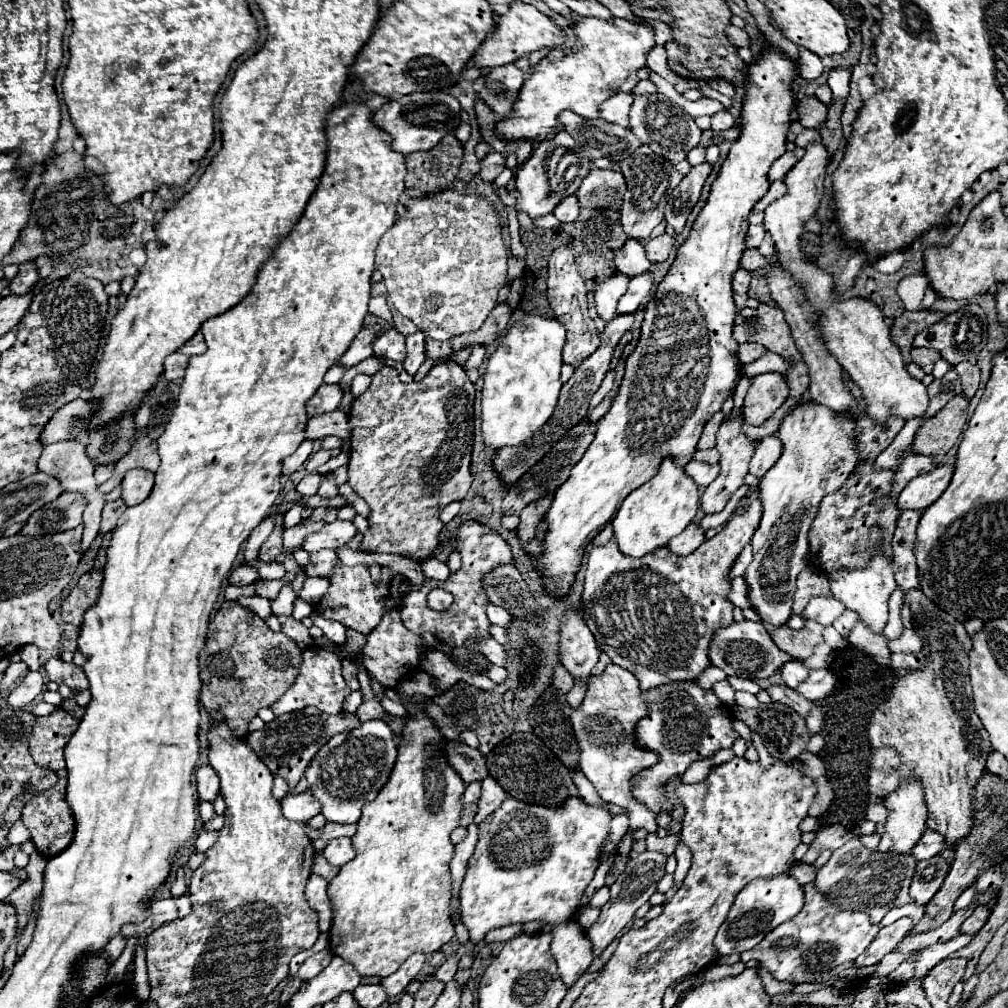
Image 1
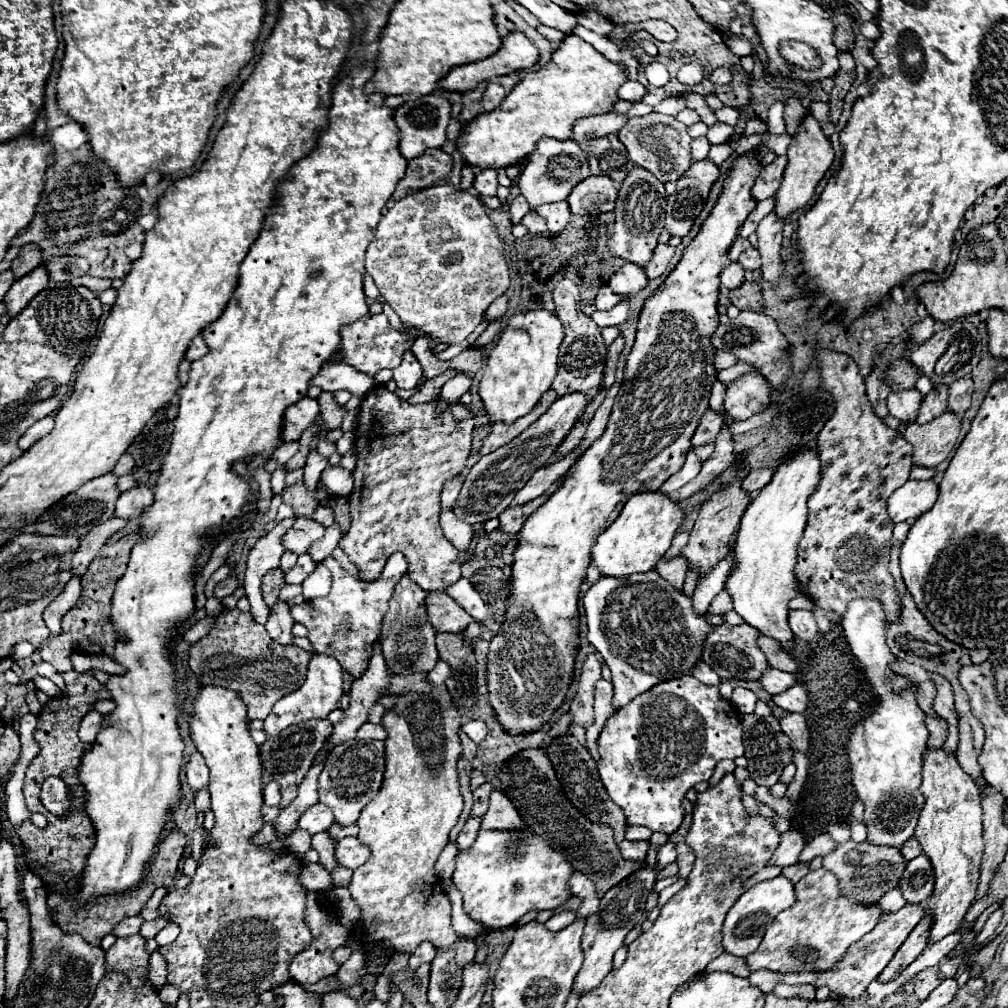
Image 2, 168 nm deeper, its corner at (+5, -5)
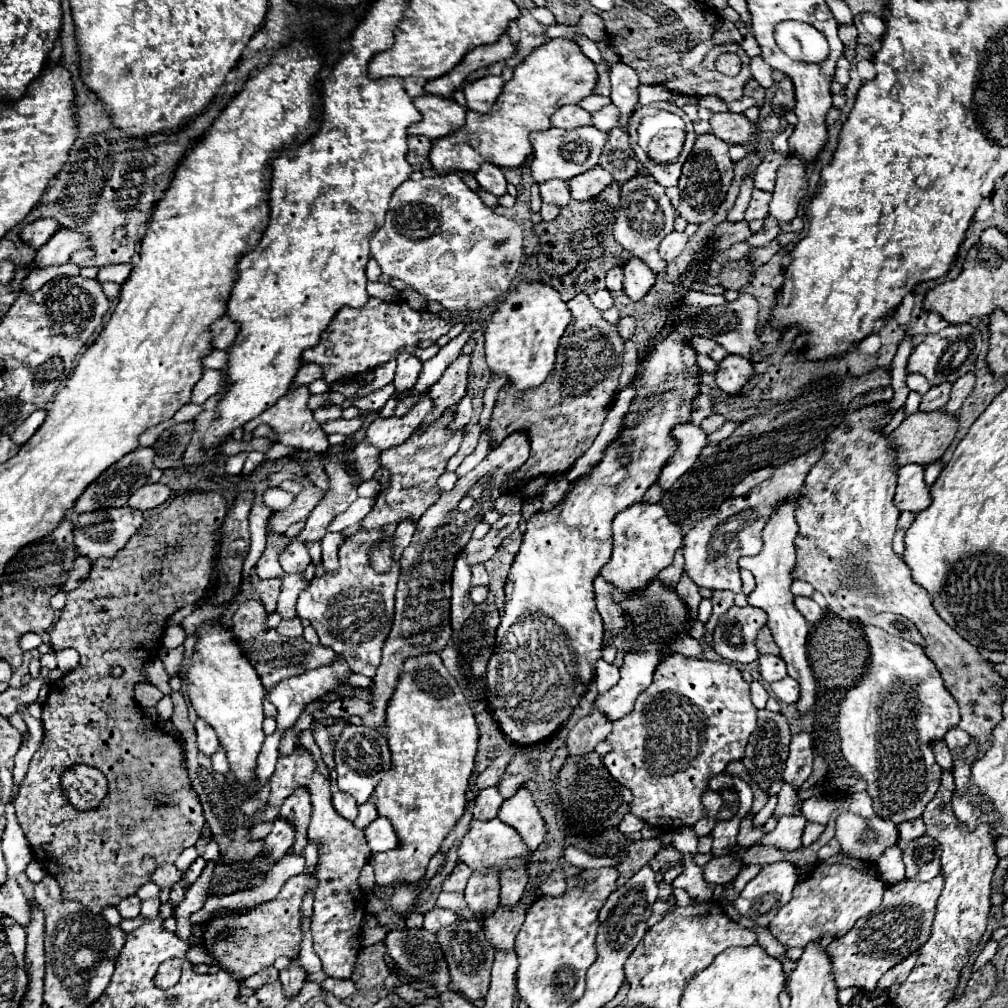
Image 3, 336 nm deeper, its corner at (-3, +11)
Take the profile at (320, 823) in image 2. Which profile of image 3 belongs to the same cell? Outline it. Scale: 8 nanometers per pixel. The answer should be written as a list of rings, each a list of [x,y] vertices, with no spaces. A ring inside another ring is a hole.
[[[336,792],[336,794],[332,794],[332,804],[334,804],[334,808],[344,816],[344,818],[348,818],[348,820],[356,820],[356,816],[358,816],[358,802],[350,796],[350,794],[346,794],[346,792]]]

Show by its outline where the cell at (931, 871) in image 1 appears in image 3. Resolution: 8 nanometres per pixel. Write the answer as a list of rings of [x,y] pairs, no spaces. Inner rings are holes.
[[[928,834],[912,840],[904,852],[906,878],[926,882],[938,876],[940,874],[940,854],[942,854],[940,844]]]

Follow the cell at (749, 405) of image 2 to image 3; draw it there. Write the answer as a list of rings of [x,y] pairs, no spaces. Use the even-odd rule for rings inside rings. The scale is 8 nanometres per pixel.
[[[726,356],[716,370],[716,384],[726,394],[740,394],[752,374],[752,362],[744,356]]]

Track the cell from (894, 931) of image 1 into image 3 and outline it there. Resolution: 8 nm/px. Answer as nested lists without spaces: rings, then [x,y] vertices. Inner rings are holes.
[[[938,874],[930,882],[902,880],[898,884],[888,886],[882,904],[868,916],[860,918],[848,934],[836,938],[828,946],[836,972],[836,984],[840,984],[840,988],[862,988],[864,992],[874,992],[882,974],[886,974],[906,956],[918,952],[928,942],[936,914],[936,900],[942,888],[942,874]]]

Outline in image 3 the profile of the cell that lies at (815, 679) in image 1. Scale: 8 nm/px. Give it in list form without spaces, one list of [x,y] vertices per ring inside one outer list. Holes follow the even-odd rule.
[[[786,676],[786,678],[780,680],[780,682],[772,682],[770,688],[772,688],[774,696],[776,696],[778,700],[786,702],[786,704],[794,704],[794,702],[798,700],[798,696],[800,696],[800,686],[798,686],[798,682],[796,682],[794,678],[790,678],[790,676]]]

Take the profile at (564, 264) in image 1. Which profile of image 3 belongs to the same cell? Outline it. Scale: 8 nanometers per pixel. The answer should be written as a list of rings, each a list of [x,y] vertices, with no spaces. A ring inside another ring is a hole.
[[[586,294],[568,302],[572,320],[560,340],[556,364],[544,384],[528,390],[516,390],[510,382],[502,386],[490,418],[490,440],[496,448],[506,436],[526,432],[530,440],[530,458],[506,480],[512,492],[522,490],[538,476],[564,474],[596,440],[602,430],[606,410],[618,392],[624,340],[614,324],[602,318]]]

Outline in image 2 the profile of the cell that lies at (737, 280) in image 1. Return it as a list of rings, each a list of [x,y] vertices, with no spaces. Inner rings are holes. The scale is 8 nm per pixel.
[[[732,262],[728,268],[722,270],[722,274],[720,274],[720,282],[722,282],[722,286],[728,288],[728,290],[736,290],[736,288],[740,288],[742,282],[744,282],[744,268],[740,268],[740,264]]]

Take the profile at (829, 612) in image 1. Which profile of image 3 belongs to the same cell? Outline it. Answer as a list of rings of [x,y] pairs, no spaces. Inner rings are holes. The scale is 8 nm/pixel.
[[[800,596],[800,598],[794,600],[794,606],[810,624],[816,624],[820,620],[820,616],[822,616],[822,608],[812,598],[802,598]]]

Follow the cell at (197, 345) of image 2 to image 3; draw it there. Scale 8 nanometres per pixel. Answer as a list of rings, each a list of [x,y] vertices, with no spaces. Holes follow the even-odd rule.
[[[222,316],[220,320],[216,320],[216,322],[210,326],[210,330],[212,330],[212,336],[214,336],[214,340],[212,340],[214,348],[218,348],[218,350],[228,350],[228,348],[234,344],[240,326],[238,326],[230,316]]]

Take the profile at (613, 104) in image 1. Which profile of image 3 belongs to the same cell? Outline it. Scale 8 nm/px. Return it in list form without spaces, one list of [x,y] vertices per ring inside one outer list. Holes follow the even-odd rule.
[[[564,106],[564,108],[558,108],[554,114],[552,114],[552,126],[556,128],[576,128],[576,126],[584,126],[584,124],[590,124],[590,112],[582,110],[580,106]]]

